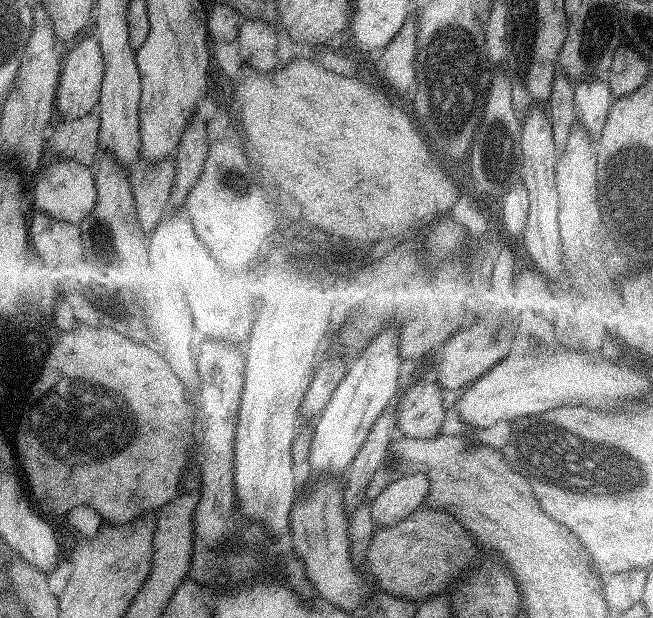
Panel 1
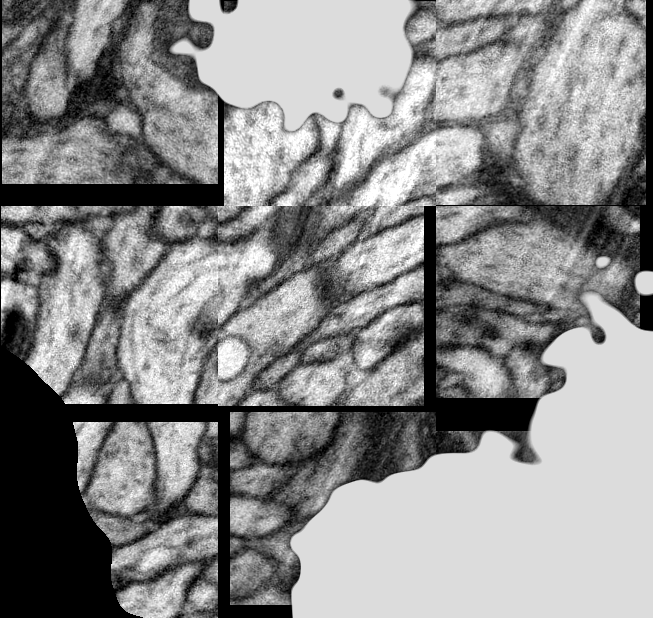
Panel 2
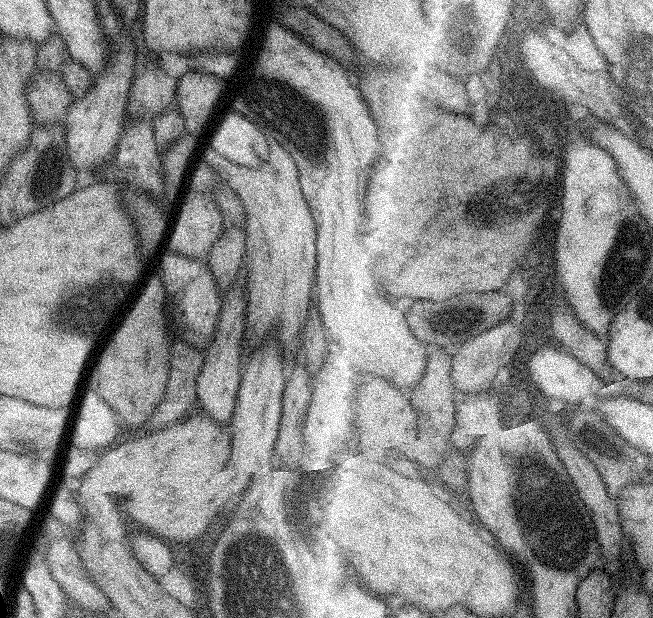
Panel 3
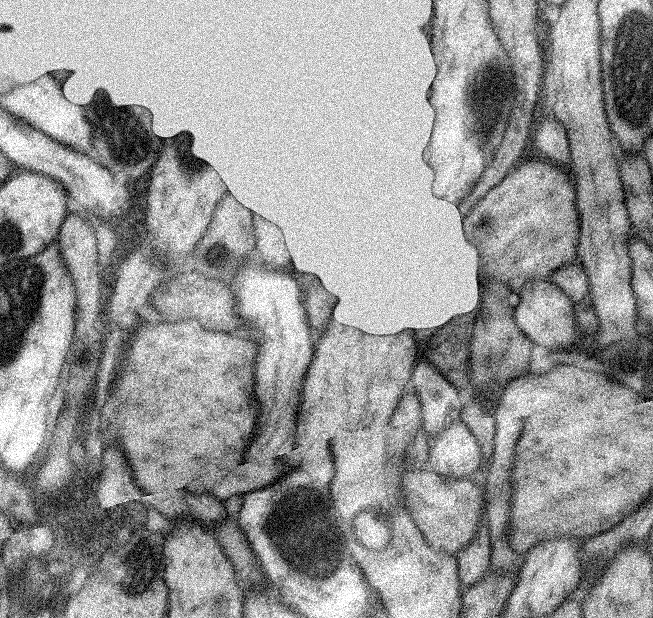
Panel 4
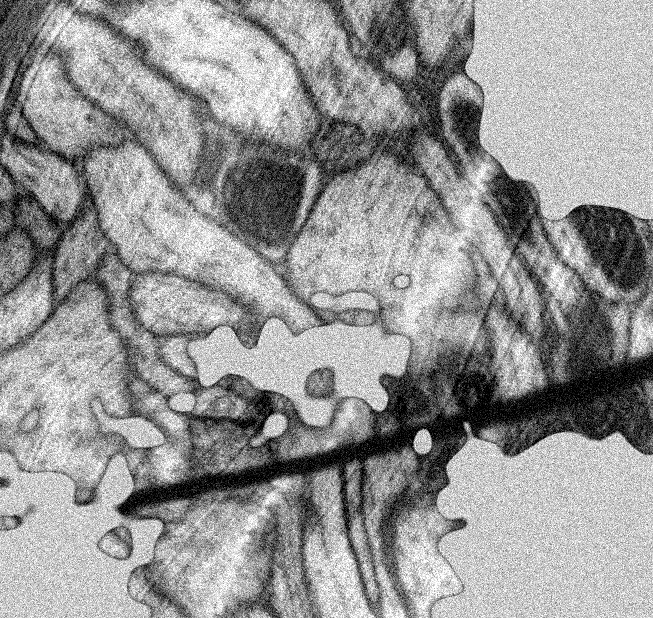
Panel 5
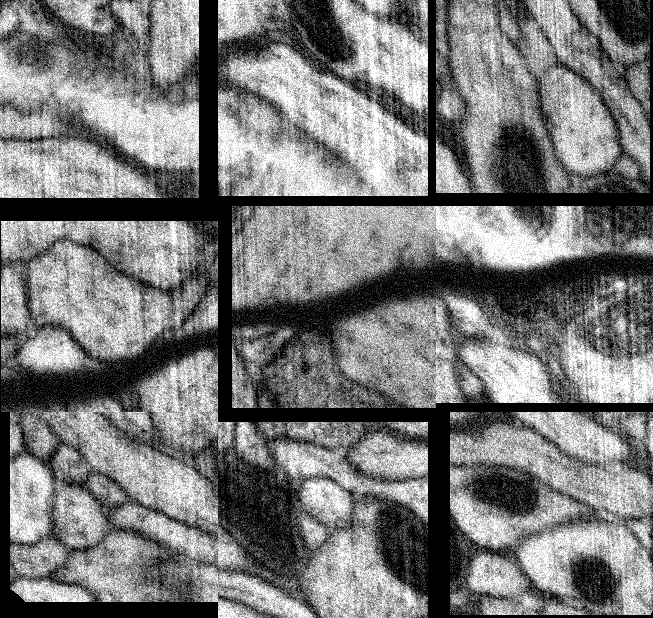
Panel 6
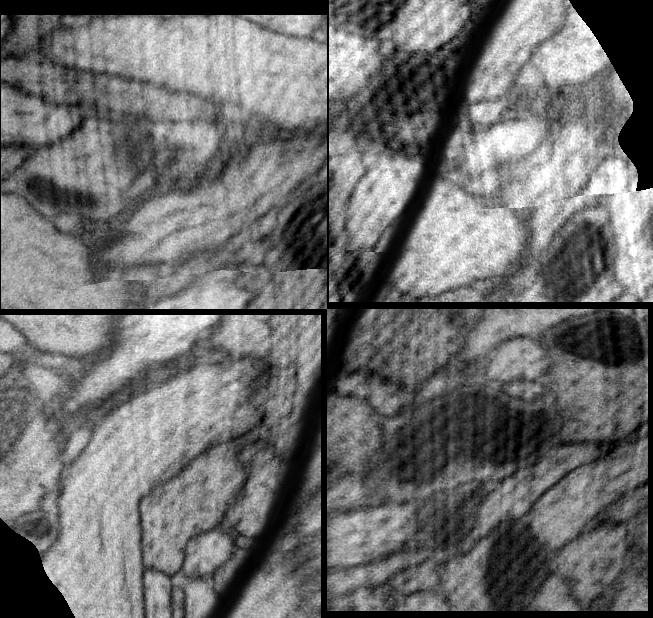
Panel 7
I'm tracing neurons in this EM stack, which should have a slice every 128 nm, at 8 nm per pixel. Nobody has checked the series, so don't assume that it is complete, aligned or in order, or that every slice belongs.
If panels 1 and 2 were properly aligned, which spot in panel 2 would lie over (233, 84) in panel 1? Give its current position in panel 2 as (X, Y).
(587, 6)

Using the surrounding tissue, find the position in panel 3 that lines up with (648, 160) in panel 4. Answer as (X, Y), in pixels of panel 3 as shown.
(47, 572)

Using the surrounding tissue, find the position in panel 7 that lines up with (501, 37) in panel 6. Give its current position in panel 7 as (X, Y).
(162, 30)

